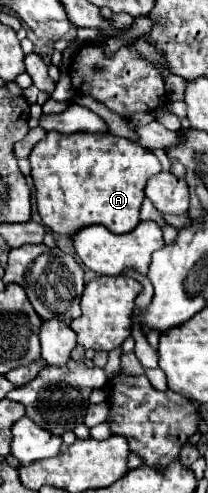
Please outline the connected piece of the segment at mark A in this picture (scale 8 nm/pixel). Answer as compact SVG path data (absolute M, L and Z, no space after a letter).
M51 130L47 132L45 140L35 144L33 152L29 154L29 162L31 162L31 178L35 186L37 210L41 220L49 230L67 238L73 238L73 234L77 234L81 228L93 224L101 224L113 234L131 232L139 224L139 208L145 198L145 184L151 176L161 172L159 160L139 144L113 134L95 136L89 132L75 132L69 136L61 136L59 132Z

